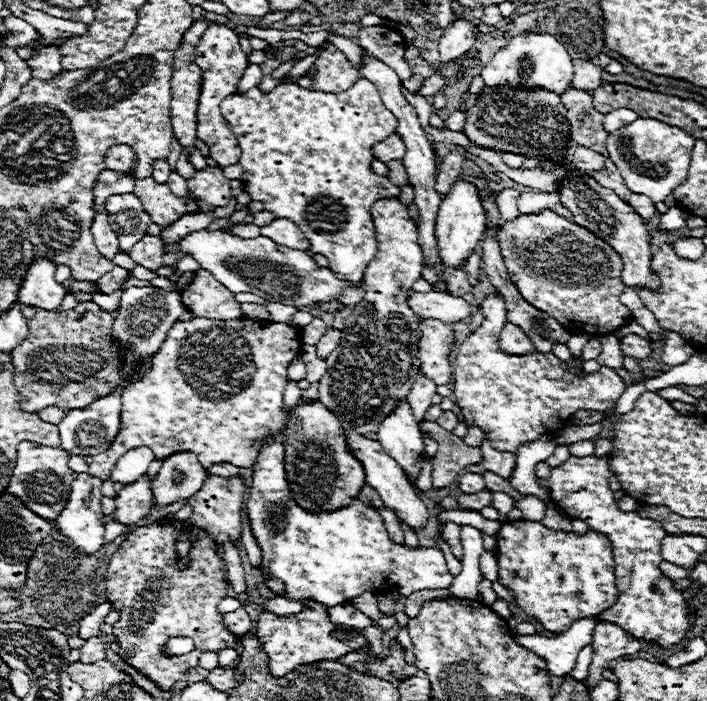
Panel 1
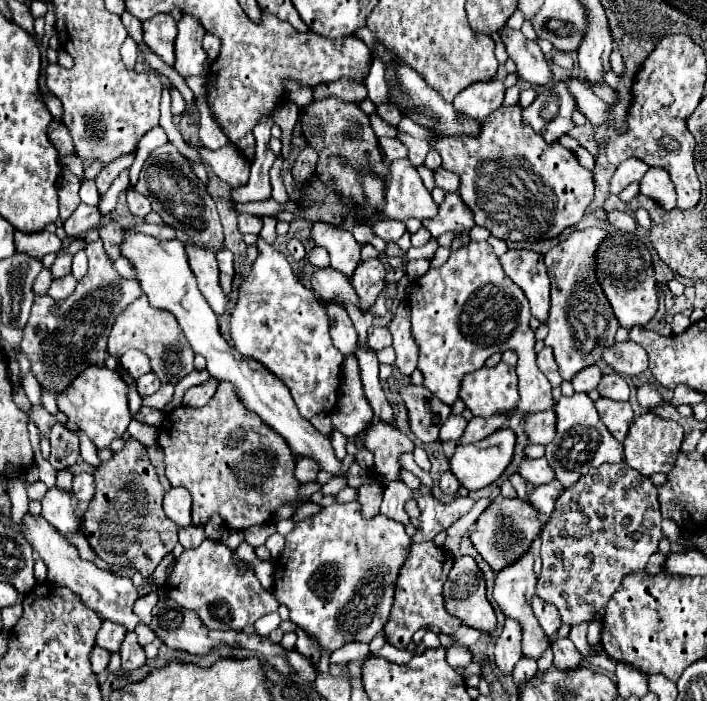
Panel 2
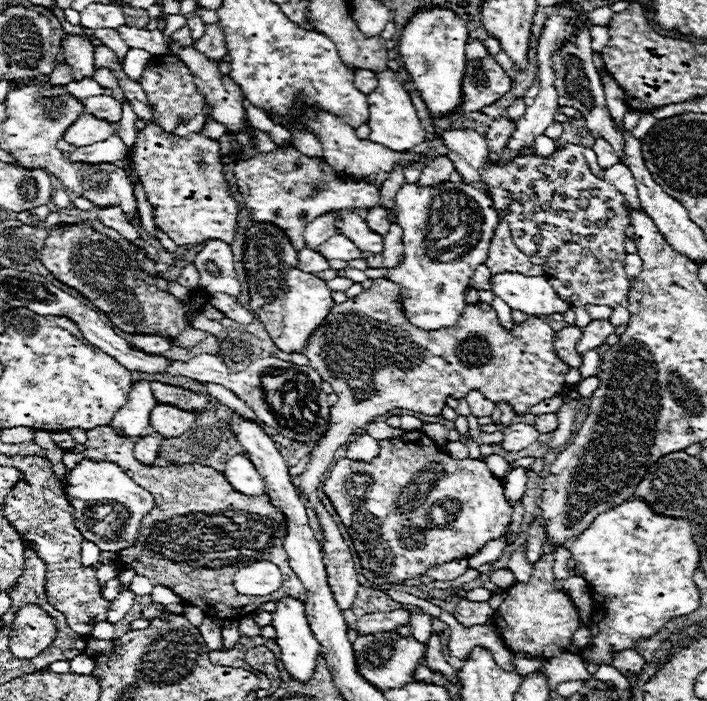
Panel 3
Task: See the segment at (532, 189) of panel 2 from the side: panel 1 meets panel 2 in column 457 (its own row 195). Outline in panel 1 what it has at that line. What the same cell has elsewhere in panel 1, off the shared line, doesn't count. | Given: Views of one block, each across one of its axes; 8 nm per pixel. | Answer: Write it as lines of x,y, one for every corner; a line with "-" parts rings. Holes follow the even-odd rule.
152,178
136,180
134,194
142,200
144,210
150,214
152,222
156,222
162,228
176,222
182,214
190,214
194,208
198,208
198,200
188,204
186,200
176,198
170,192
168,184
158,184

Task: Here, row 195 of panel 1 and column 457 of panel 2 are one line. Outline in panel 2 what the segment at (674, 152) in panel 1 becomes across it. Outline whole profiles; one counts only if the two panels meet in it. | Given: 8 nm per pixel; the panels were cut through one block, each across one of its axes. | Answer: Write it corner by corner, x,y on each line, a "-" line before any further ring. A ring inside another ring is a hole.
452,644
452,646
446,648
446,662
448,662
454,670
464,668
464,666
468,664
468,658
474,658
474,656
472,656
470,648
466,648
466,646

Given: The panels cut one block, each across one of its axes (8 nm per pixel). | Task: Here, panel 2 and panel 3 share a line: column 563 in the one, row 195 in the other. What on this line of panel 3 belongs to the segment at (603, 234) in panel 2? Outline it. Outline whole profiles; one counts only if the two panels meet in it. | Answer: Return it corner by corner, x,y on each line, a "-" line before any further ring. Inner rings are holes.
288,148
284,152
274,150
268,154
258,154
256,158
240,160
234,166
238,190
246,202
250,216
256,222
268,222
278,226
288,236
296,252
304,248
304,226
316,220
318,216
340,208
372,208
380,200
376,186
368,182
342,182
334,176
334,170
324,160
312,160
300,154
296,148

